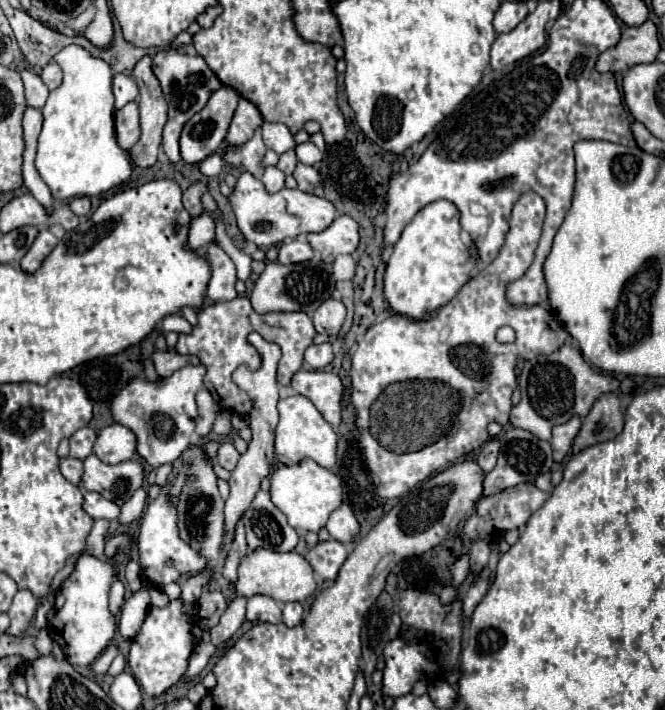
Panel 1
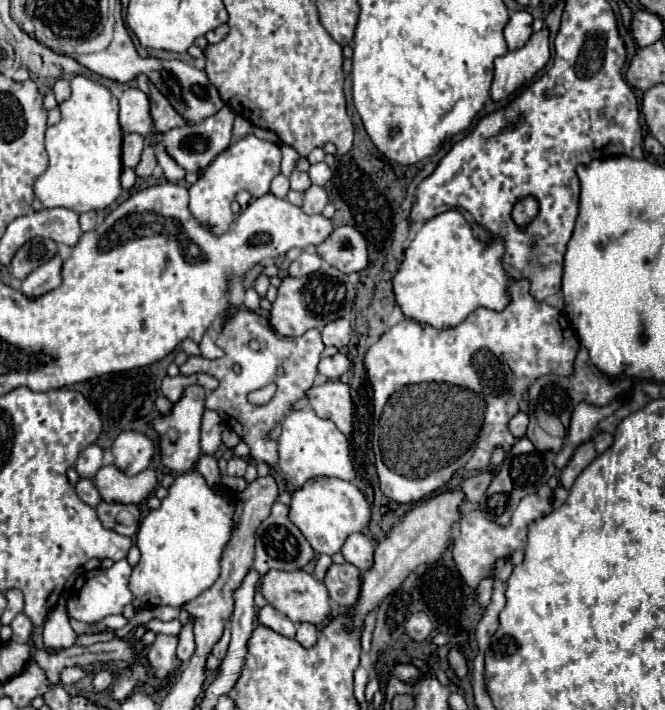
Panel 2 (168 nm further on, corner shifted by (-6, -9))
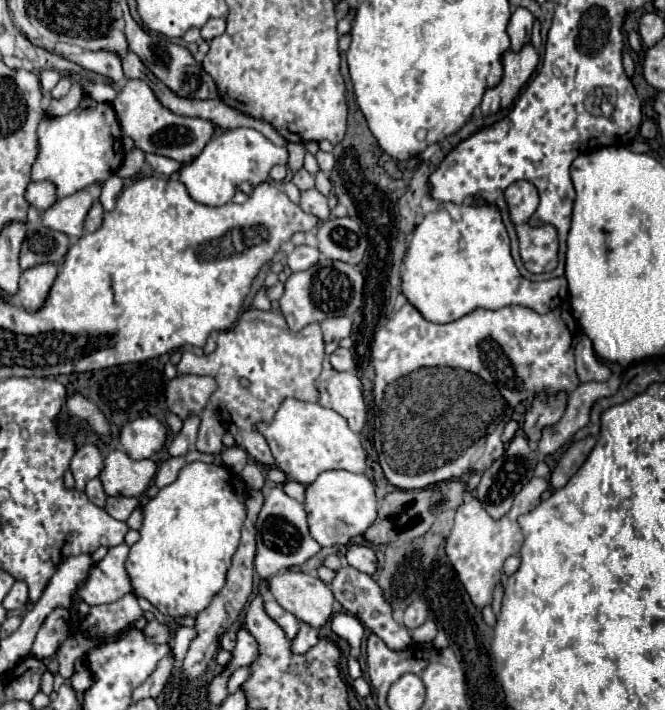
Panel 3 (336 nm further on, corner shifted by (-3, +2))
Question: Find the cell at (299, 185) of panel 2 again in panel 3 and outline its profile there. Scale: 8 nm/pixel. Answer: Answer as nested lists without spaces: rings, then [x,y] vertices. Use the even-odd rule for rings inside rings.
[[[300,168],[298,172],[292,174],[292,182],[300,188],[300,190],[310,190],[314,186],[314,176],[306,170],[306,168]]]

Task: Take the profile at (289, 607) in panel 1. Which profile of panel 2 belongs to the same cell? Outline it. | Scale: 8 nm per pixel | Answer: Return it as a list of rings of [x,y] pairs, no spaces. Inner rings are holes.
[[[299,623],[297,625],[297,637],[295,637],[305,649],[313,647],[317,643],[317,627],[311,623]]]

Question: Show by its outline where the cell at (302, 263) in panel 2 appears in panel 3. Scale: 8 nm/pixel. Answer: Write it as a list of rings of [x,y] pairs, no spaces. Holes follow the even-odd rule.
[[[296,246],[290,254],[288,254],[288,266],[292,272],[300,272],[300,270],[308,270],[312,264],[316,264],[320,252],[318,248],[312,246]]]

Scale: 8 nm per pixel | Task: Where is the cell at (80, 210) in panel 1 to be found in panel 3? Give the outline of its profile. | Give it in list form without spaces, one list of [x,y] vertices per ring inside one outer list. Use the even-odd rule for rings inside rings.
[[[100,202],[92,204],[92,208],[88,210],[88,216],[84,220],[84,232],[94,232],[100,226],[100,222],[102,222],[102,214],[104,214],[102,204]]]

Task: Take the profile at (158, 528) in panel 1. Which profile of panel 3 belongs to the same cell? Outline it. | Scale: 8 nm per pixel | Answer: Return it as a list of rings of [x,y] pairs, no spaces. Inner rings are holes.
[[[190,462],[190,464],[186,464],[186,466],[180,470],[178,478],[176,478],[170,486],[160,488],[160,492],[142,508],[144,518],[142,518],[142,526],[140,526],[140,540],[130,548],[130,554],[128,554],[128,558],[126,558],[126,572],[128,572],[130,580],[132,580],[132,590],[134,590],[134,594],[146,598],[146,600],[152,602],[162,614],[174,616],[174,618],[178,618],[178,616],[196,616],[200,610],[204,610],[204,608],[210,604],[212,596],[214,596],[216,592],[220,592],[220,588],[224,586],[224,582],[226,582],[226,570],[230,568],[232,554],[234,554],[236,548],[238,548],[240,528],[242,528],[244,520],[246,520],[244,496],[246,496],[246,490],[242,492],[242,488],[236,488],[232,472],[228,472],[222,464],[204,464],[204,462]]]

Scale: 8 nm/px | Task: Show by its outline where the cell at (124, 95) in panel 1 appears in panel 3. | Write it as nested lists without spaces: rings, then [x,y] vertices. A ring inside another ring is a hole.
[[[128,80],[122,92],[112,102],[114,112],[118,116],[118,122],[122,126],[122,134],[130,136],[136,144],[136,148],[144,152],[154,152],[160,156],[168,156],[180,164],[188,164],[188,160],[194,160],[204,150],[204,144],[214,136],[216,126],[210,120],[204,118],[184,118],[168,108],[164,108],[150,86],[144,80]]]

